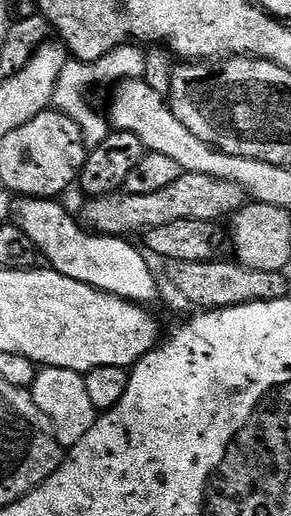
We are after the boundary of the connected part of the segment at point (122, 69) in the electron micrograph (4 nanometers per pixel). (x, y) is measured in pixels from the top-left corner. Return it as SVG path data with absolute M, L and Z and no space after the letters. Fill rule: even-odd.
M127 42L121 44L118 48L114 48L107 56L100 58L94 64L85 64L83 60L74 60L67 63L54 91L53 107L57 111L63 112L65 116L72 117L82 127L82 138L86 141L87 145L93 146L104 142L104 138L110 135L112 131L111 125L103 113L101 116L100 113L94 112L94 108L90 105L90 100L86 95L93 90L94 84L106 84L109 80L121 82L127 78L132 80L143 79L145 60L146 52L141 47Z

